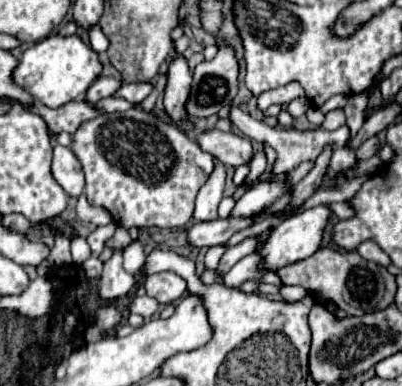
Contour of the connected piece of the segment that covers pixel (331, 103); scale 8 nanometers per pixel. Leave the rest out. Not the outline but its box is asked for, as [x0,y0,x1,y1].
[321,95,347,113]

